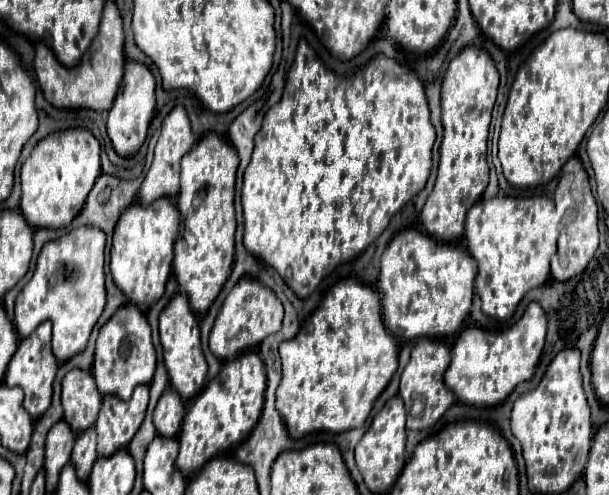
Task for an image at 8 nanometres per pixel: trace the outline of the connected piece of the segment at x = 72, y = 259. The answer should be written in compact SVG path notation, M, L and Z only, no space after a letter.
M80 226L58 240L44 244L38 254L38 266L32 280L16 298L16 332L20 338L30 336L40 322L52 322L52 350L56 360L66 362L84 352L94 324L106 306L104 288L104 246L106 234L96 226Z

